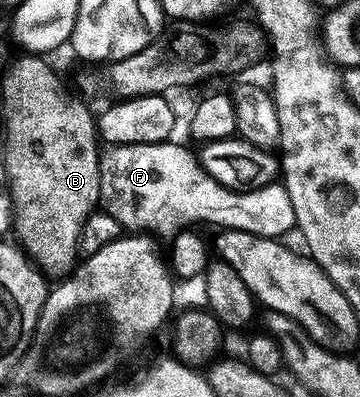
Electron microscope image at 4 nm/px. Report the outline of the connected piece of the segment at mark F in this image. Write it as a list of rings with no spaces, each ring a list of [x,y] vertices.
[[[169,141],[167,143],[155,143],[154,145],[122,145],[121,147],[109,146],[107,150],[103,152],[100,156],[100,203],[102,204],[103,210],[106,210],[110,213],[110,217],[114,217],[120,222],[121,228],[128,233],[151,233],[153,236],[156,235],[165,235],[165,237],[171,237],[176,234],[177,231],[181,229],[191,228],[193,225],[200,225],[196,223],[213,223],[216,226],[216,229],[227,229],[229,231],[245,231],[246,233],[254,233],[255,235],[265,235],[267,239],[275,239],[277,237],[284,237],[284,234],[289,230],[290,232],[295,228],[296,218],[294,217],[294,205],[290,205],[290,193],[286,193],[283,182],[273,181],[268,183],[264,187],[253,187],[251,189],[233,189],[230,187],[223,187],[216,178],[210,173],[206,173],[206,169],[200,165],[200,160],[195,154],[192,155],[183,147],[182,144],[176,143],[177,141]]]

